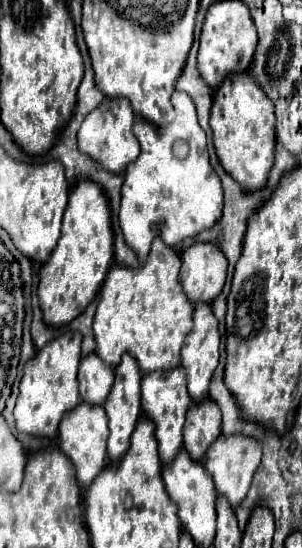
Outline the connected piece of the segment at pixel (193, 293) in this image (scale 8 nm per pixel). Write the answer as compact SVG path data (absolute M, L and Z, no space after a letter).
M197 242L183 252L179 280L193 304L211 304L223 290L227 280L227 258L211 242Z

